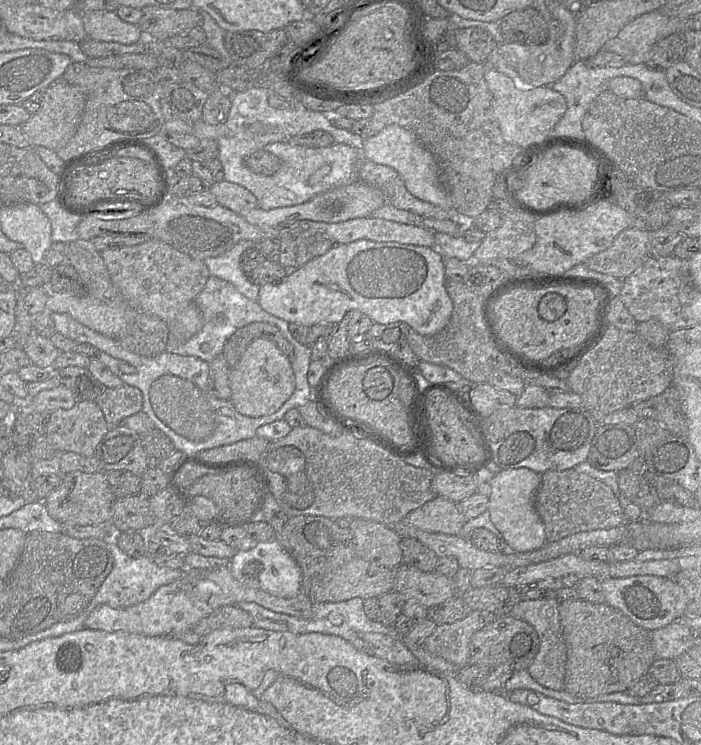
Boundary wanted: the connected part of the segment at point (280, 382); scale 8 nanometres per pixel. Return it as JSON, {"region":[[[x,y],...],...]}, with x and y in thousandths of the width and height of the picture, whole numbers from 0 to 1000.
{"region":[[[382,455],[361,456],[340,489],[328,494],[330,533],[335,549],[345,557],[368,561],[392,554],[421,522],[421,506],[412,481]]]}

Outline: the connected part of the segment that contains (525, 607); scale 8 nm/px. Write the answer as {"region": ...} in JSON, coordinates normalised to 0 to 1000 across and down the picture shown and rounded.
{"region":[[[789,803],[743,805],[726,823],[736,831],[756,838],[767,851],[770,868],[753,897],[757,909],[772,919],[793,928],[805,928],[805,906],[809,889],[809,868],[797,827],[797,807]]]}

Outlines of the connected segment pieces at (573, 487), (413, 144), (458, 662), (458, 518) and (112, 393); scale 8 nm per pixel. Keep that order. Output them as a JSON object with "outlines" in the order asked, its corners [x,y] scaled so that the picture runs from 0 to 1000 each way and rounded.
{"outlines":[[[[819,628],[775,634],[772,636],[772,650],[763,664],[762,679],[775,698],[780,728],[790,728],[832,713],[874,709],[896,701],[904,701],[894,698],[880,664],[869,652],[837,636],[823,634]]],[[[553,168],[539,180],[518,189],[516,213],[561,226],[576,243],[581,255],[593,266],[632,281],[643,281],[642,266],[628,243],[628,226],[619,208],[593,183],[565,168]]],[[[673,820],[659,832],[623,840],[603,870],[658,898],[670,890],[673,854],[708,830],[700,821]]],[[[622,666],[572,699],[608,714],[656,718],[666,698],[653,685],[652,675]]],[[[188,518],[150,521],[137,536],[157,573],[168,572],[177,562],[203,552],[203,526]]]]}

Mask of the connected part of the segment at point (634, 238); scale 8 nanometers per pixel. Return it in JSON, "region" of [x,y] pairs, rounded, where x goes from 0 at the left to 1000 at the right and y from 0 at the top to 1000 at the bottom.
{"region":[[[897,305],[863,334],[835,349],[842,361],[882,374],[892,374],[913,360],[924,342],[926,310]]]}

